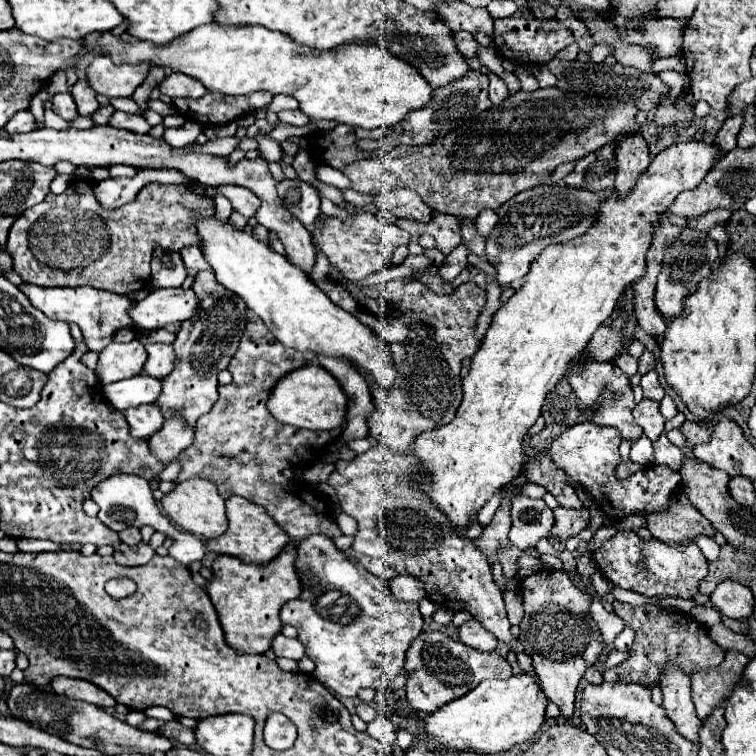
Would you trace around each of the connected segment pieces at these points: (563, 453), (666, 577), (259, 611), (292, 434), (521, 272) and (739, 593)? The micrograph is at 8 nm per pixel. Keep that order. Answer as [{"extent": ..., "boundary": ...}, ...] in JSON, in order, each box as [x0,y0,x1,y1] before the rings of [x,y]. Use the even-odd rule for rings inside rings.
[{"extent":[550,421,680,519],"boundary":[[[584,421],[572,425],[568,431],[558,435],[550,445],[552,461],[562,467],[576,483],[590,489],[596,505],[606,517],[624,519],[628,515],[644,511],[662,511],[668,507],[668,499],[680,487],[680,475],[664,465],[649,465],[636,471],[626,479],[616,477],[616,467],[620,465],[620,433],[612,427],[598,427],[596,423]]]},{"extent":[592,529,708,599],"boundary":[[[630,529],[618,531],[600,549],[596,549],[592,557],[600,573],[604,573],[616,587],[630,589],[648,597],[660,595],[690,599],[694,593],[698,593],[698,581],[704,579],[708,573],[708,561],[694,541],[684,543],[684,547],[668,547],[654,537],[642,539]],[[640,567],[644,567],[646,571],[638,571]]]},{"extent":[206,545,302,653],"boundary":[[[288,545],[278,557],[264,565],[244,563],[232,555],[218,555],[212,563],[214,579],[208,581],[206,591],[218,611],[226,643],[230,643],[238,653],[264,653],[270,649],[272,638],[282,628],[278,617],[282,605],[302,595],[302,583],[294,567],[296,559],[296,547]]]},{"extent":[178,309,342,541],"boundary":[[[248,309],[248,327],[240,339],[236,355],[228,365],[228,371],[232,373],[232,383],[218,387],[220,397],[216,405],[210,413],[196,421],[196,437],[194,443],[182,453],[182,473],[178,477],[178,481],[182,481],[198,475],[212,481],[224,499],[228,499],[230,495],[240,495],[252,503],[262,505],[266,513],[296,541],[302,541],[316,533],[328,537],[342,535],[328,509],[326,499],[320,495],[314,497],[308,487],[298,487],[280,473],[286,467],[302,467],[314,463],[322,455],[322,449],[326,449],[326,445],[334,441],[342,433],[342,429],[296,429],[292,425],[278,423],[266,406],[270,391],[276,387],[276,383],[286,373],[308,365],[312,359],[314,353],[296,351],[280,345],[280,341],[268,331],[264,321]],[[228,417],[232,419],[232,423],[224,421]]]},{"extent":[486,183,606,285],"boundary":[[[552,183],[544,187],[532,187],[532,191],[522,191],[516,195],[516,199],[508,199],[496,213],[498,213],[498,223],[492,229],[492,235],[486,241],[486,255],[488,261],[496,267],[498,271],[498,283],[502,285],[512,285],[514,281],[520,281],[528,275],[530,263],[540,255],[548,245],[570,241],[578,235],[584,235],[598,219],[598,207],[606,201],[606,191],[588,191],[582,187],[570,187],[566,183]]]},{"extent":[710,579,754,619],"boundary":[[[726,579],[712,591],[710,603],[722,615],[732,619],[742,619],[742,617],[748,617],[754,609],[754,595],[742,583]]]}]

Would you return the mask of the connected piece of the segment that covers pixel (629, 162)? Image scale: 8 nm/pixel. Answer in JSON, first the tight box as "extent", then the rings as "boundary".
{"extent":[616,133,650,199],"boundary":[[[640,133],[628,135],[626,139],[622,137],[618,141],[618,175],[616,175],[616,195],[624,199],[624,195],[632,193],[632,187],[636,185],[636,179],[648,169],[650,165],[650,155],[648,155],[648,145],[642,139]]]}

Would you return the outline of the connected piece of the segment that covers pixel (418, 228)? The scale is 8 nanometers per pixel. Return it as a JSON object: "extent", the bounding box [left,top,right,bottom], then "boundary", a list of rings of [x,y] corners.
{"extent":[396,213,462,255],"boundary":[[[432,213],[430,223],[418,223],[407,219],[398,219],[396,225],[411,235],[421,235],[421,233],[430,233],[436,239],[436,247],[448,255],[452,247],[462,243],[460,235],[460,221],[458,217],[444,215],[444,213]]]}

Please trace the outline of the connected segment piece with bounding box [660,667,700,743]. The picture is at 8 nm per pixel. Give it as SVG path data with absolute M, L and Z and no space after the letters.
M664 667L664 675L660 675L660 689L664 695L664 709L668 717L684 737L696 743L700 719L690 697L690 677L684 675L678 667Z

